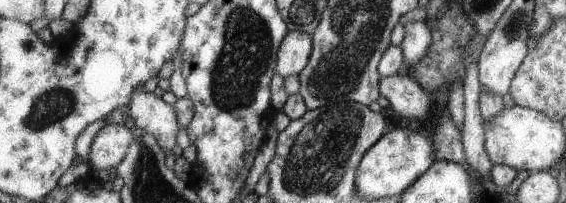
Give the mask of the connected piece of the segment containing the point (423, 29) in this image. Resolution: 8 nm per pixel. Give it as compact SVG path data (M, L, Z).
M427 21L408 22L405 25L405 39L401 42L407 67L418 64L432 46L432 32Z

